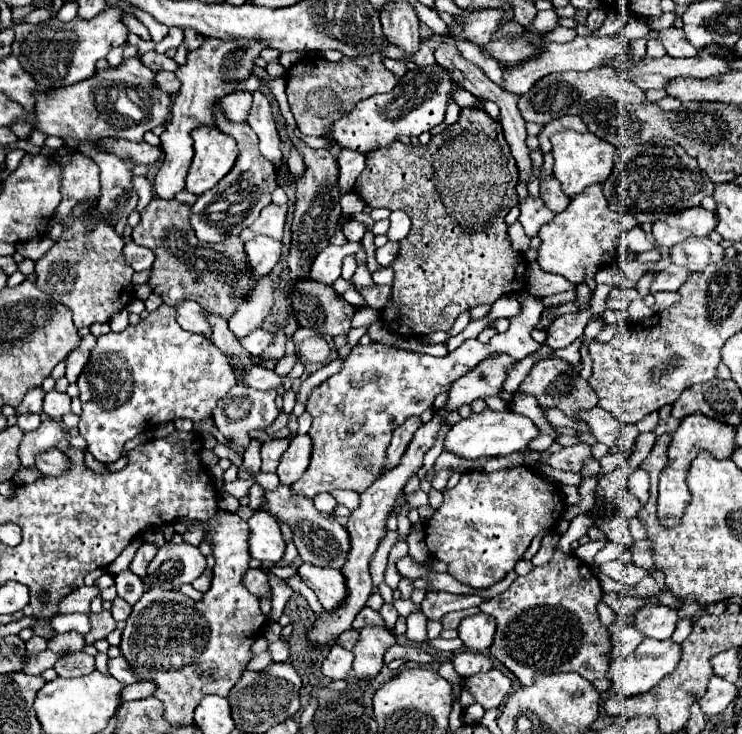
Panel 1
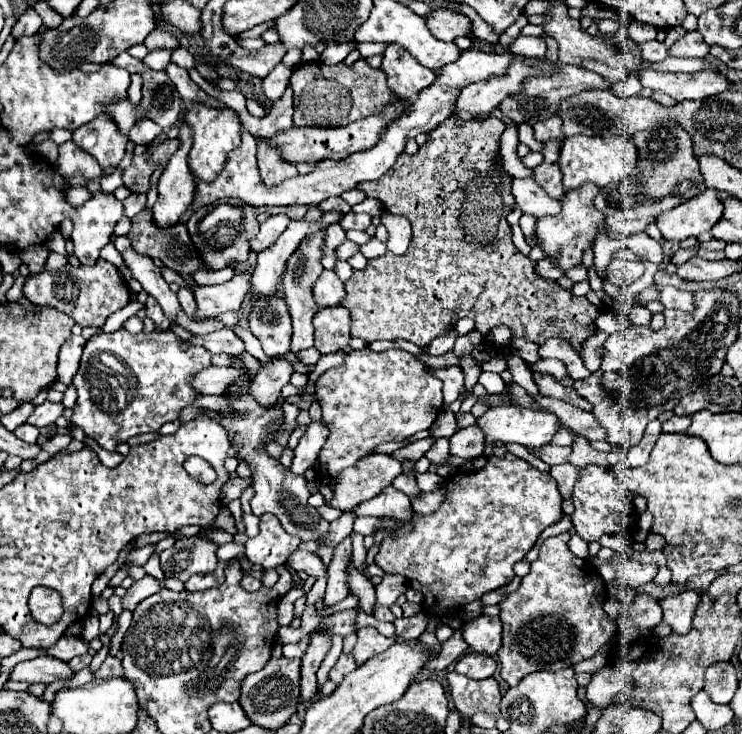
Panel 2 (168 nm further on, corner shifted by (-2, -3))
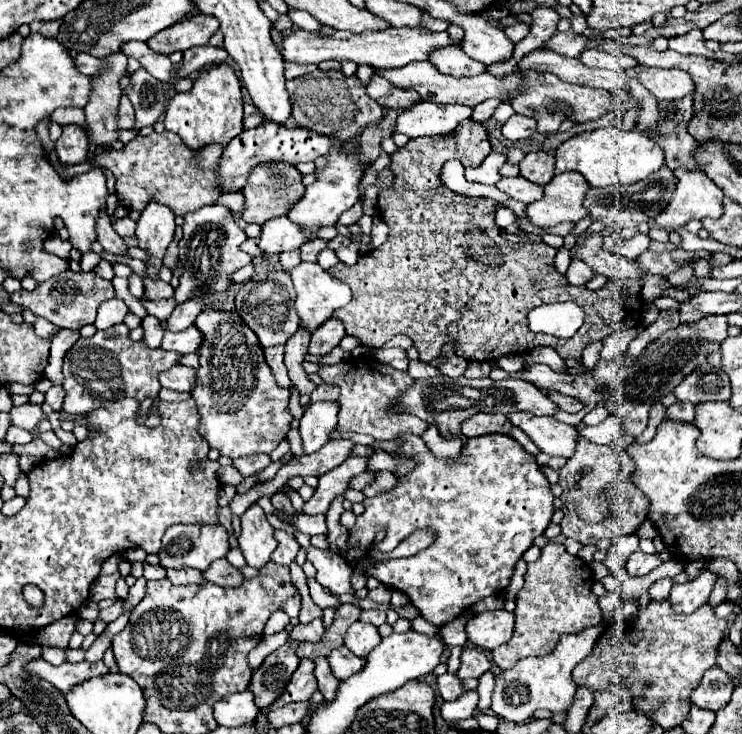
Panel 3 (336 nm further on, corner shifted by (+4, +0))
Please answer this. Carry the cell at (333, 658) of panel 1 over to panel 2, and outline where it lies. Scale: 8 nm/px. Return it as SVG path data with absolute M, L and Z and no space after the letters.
M340 655L340 659L338 659L338 663L330 669L330 681L334 681L336 685L338 683L342 683L342 679L350 673L350 671L354 671L356 669L356 663L354 663L354 657L352 655Z

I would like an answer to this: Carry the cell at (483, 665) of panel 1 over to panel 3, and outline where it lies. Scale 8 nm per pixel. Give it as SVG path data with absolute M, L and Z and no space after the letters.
M464 648L462 656L460 656L460 670L458 670L458 678L466 680L466 678L480 678L486 670L490 670L490 660L486 658L486 654L478 648Z

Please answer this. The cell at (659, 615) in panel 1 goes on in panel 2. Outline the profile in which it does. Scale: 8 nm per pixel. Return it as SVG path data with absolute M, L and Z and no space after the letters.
M684 591L678 597L666 597L660 601L662 621L672 627L674 635L686 635L692 627L692 617L700 597L696 591Z

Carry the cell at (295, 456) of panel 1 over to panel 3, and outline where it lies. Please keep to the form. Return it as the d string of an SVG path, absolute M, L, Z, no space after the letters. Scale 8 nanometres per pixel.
M314 402L300 420L300 436L306 454L320 450L328 442L328 434L336 428L340 406L336 402Z

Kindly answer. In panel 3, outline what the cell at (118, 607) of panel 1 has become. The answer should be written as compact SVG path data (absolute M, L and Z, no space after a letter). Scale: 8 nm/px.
M118 570L114 574L110 574L110 576L100 576L90 588L90 600L92 602L100 602L104 598L112 598L114 596L114 586L116 586L118 580L120 580L120 572Z

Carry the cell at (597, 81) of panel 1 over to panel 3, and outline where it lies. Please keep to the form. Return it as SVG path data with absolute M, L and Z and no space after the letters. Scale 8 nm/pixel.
M412 62L412 64L406 64L402 68L376 68L374 70L376 74L384 76L386 80L390 80L392 86L396 88L402 88L402 90L416 90L422 100L428 100L428 102L438 102L438 104L466 104L466 106L476 106L492 96L500 98L502 102L510 102L512 100L512 92L520 86L520 76L516 74L510 74L502 80L494 78L492 74L484 72L480 76L474 76L474 78L454 78L454 76L448 76L448 74L442 74L440 70L436 70L430 62Z

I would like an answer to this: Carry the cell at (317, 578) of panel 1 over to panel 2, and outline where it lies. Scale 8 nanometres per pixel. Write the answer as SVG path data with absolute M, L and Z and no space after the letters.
M294 551L288 559L288 565L294 569L294 571L304 571L308 577L326 577L326 571L328 567L318 559L316 553L310 553L310 551Z

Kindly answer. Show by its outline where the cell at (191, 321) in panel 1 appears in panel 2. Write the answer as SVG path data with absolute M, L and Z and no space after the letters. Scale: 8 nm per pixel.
M132 247L122 253L122 259L124 259L124 263L128 265L128 269L132 271L132 277L138 279L138 281L142 283L144 291L146 291L148 295L152 295L152 297L160 303L160 307L164 309L164 315L166 315L166 317L170 319L170 323L174 325L178 313L182 311L182 307L180 307L180 303L178 303L176 293L174 293L174 291L168 287L168 283L162 279L160 269L152 263L150 257L138 255Z

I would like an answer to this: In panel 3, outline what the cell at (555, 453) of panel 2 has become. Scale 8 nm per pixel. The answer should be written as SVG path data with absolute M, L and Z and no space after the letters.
M476 414L460 424L460 432L468 438L482 436L482 434L494 434L494 432L508 434L514 440L518 440L524 446L524 450L534 454L538 460L542 458L542 452L532 444L532 440L528 440L528 436L524 436L524 432L520 428L516 428L504 414Z

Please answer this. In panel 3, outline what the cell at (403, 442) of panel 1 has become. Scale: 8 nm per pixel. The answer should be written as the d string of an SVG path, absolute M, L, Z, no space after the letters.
M346 458L340 466L326 472L320 478L314 496L308 502L304 502L302 514L326 514L330 502L348 490L350 478L364 470L366 470L366 458Z

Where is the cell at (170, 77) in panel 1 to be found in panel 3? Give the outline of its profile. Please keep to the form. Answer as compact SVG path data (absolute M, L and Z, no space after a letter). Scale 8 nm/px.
M144 68L130 76L128 88L124 94L130 98L136 110L136 124L134 128L152 126L166 110L166 90L160 80L154 80Z

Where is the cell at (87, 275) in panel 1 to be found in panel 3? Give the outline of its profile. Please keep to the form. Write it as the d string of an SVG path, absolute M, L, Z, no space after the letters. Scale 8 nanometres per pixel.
M62 272L60 276L54 276L52 280L46 280L44 284L36 286L34 292L16 290L10 294L10 300L16 304L26 306L34 312L34 316L42 316L56 324L58 328L72 328L78 330L86 324L94 324L96 310L102 302L114 298L114 286L108 280L102 280L94 272Z

